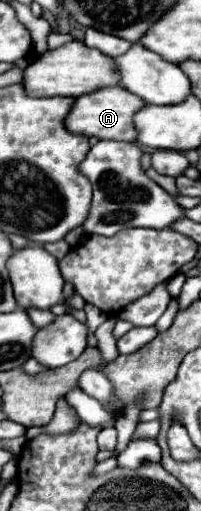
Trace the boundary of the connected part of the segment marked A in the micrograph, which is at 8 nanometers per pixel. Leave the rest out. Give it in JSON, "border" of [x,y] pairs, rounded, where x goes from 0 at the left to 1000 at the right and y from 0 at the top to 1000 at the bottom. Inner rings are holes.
{"border":[[[522,170],[473,182],[413,186],[373,198],[353,221],[323,233],[323,245],[343,256],[433,264],[433,268],[483,268],[483,272],[572,272],[572,276],[682,276],[682,256],[662,245],[662,225],[692,217],[692,209],[721,209],[711,194],[682,186],[652,186],[612,170]]]}

